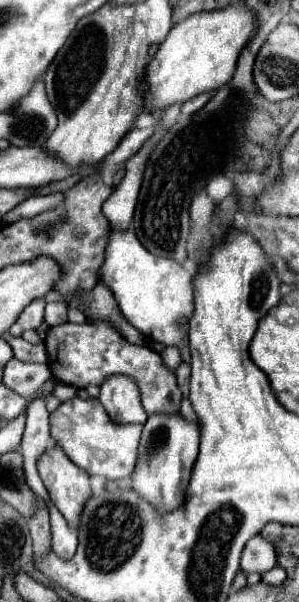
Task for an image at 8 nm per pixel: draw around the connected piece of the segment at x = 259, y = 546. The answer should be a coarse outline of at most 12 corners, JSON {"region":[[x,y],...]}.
{"region":[[259,533],[241,555],[241,569],[265,573],[277,565],[273,545]]}

